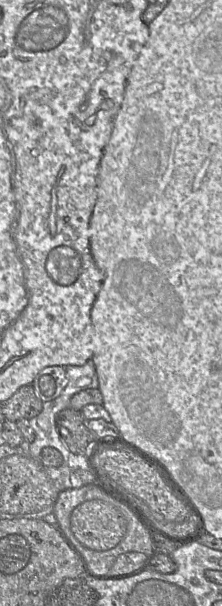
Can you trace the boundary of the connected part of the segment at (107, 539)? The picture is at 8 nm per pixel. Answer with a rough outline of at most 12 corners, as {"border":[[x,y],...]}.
{"border":[[89,500],[73,510],[71,530],[85,547],[106,551],[127,520]]}

